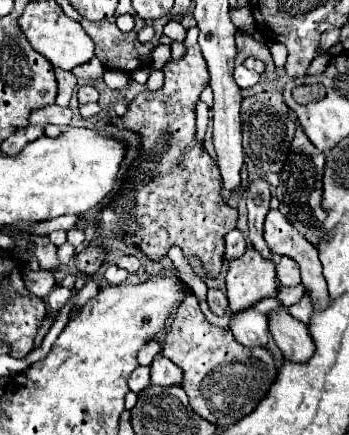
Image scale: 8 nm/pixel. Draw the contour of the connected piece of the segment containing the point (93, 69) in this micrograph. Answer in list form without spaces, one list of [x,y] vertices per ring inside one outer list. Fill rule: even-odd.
[[[91,58],[89,62],[85,62],[85,64],[79,64],[79,66],[73,70],[73,74],[75,74],[77,78],[89,80],[89,82],[93,82],[93,80],[99,80],[99,78],[103,76],[103,72],[105,72],[105,68],[103,68],[103,64],[101,64],[97,58]]]

